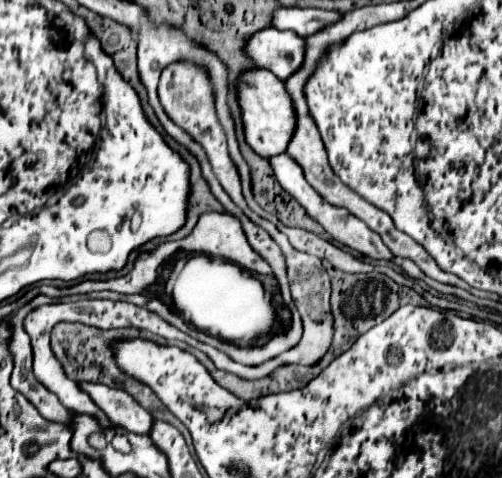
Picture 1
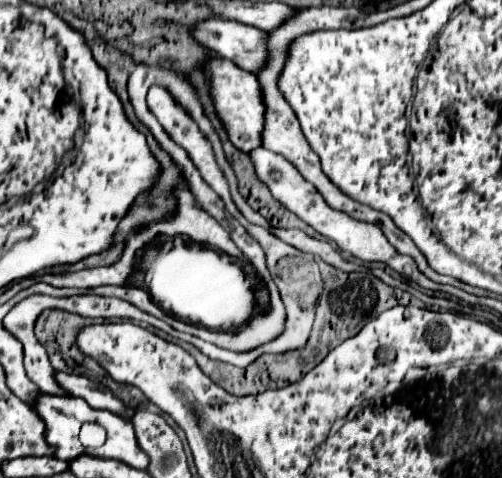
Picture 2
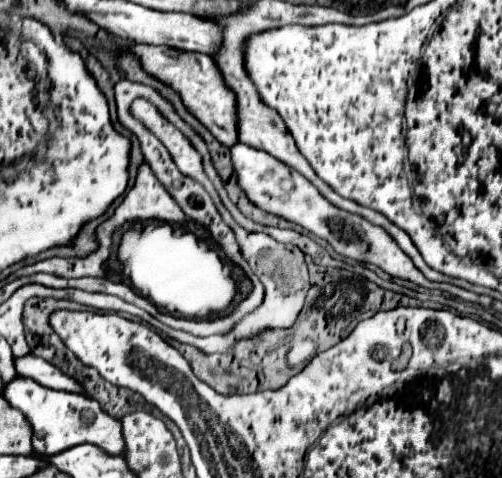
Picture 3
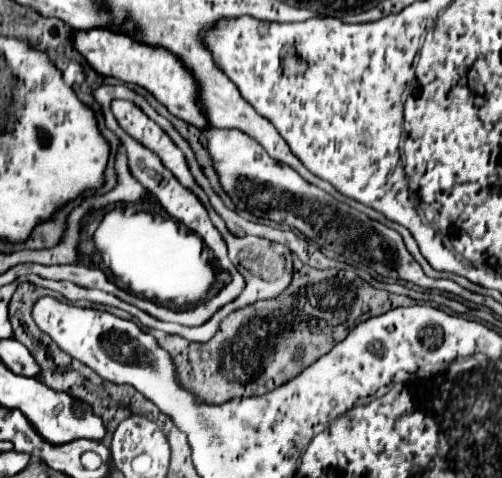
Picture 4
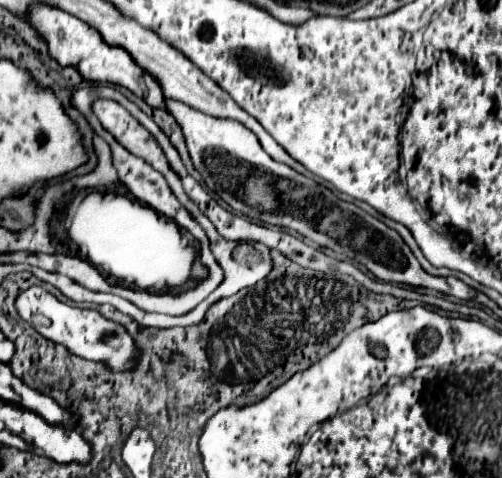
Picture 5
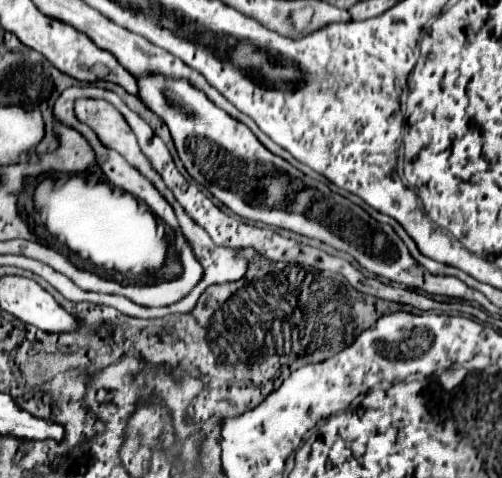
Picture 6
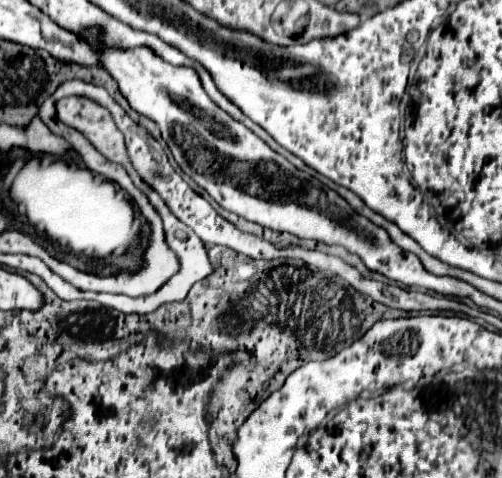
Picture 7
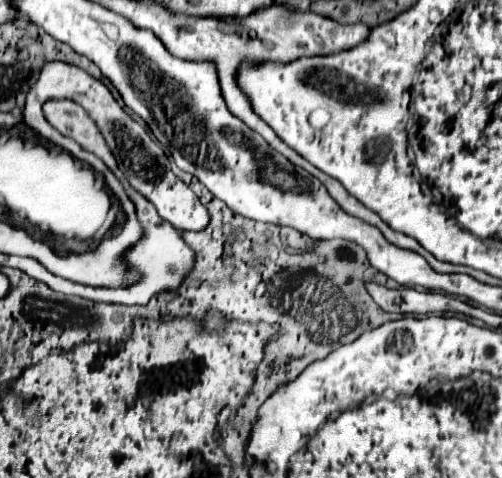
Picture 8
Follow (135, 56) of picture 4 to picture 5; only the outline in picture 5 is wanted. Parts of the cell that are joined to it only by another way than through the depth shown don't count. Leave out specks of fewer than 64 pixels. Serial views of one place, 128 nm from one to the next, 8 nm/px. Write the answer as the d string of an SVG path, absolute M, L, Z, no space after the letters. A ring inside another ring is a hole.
M32 6L28 10L28 14L24 16L48 42L48 50L50 56L58 60L60 66L78 66L80 74L86 80L94 80L94 82L112 82L118 86L124 86L128 90L132 90L136 96L144 98L152 108L160 108L166 110L164 104L164 94L160 92L160 86L156 84L156 80L152 80L152 76L148 76L138 64L136 60L132 60L132 56L128 56L128 52L124 52L124 48L116 48L104 42L104 38L100 36L100 32L96 32L96 28L92 28L90 24L84 24L82 20L76 20L74 16L68 16L68 12L60 12L58 8L42 8L42 6Z

